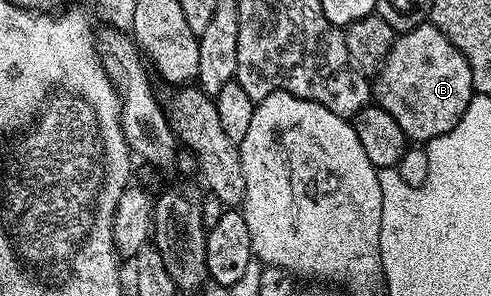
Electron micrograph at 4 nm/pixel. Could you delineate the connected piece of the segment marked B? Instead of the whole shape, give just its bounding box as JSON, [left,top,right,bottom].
[371,24,475,144]

